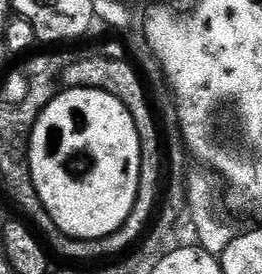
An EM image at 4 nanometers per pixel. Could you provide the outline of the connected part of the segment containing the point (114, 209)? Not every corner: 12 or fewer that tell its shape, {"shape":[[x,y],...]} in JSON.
{"shape":[[101,90],[54,94],[29,137],[69,238],[131,216],[141,141]]}

